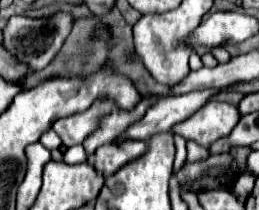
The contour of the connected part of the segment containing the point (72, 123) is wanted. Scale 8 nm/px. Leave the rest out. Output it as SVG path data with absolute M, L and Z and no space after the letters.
M96 101L84 113L76 113L76 115L58 119L52 125L52 129L58 133L58 137L62 139L62 143L66 147L80 145L90 135L90 131L94 131L98 127L98 117L100 115L106 115L112 109L116 109L116 105L112 101Z

